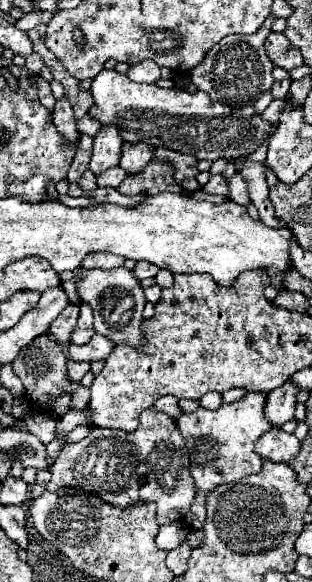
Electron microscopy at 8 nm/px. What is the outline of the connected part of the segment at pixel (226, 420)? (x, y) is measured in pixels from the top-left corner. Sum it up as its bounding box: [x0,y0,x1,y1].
[176,392,272,530]

